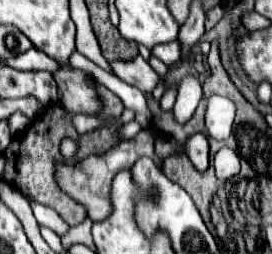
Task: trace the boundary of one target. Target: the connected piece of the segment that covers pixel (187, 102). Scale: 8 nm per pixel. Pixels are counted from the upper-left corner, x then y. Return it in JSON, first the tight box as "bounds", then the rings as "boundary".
{"bounds":[173,75,203,125],"boundary":[[[193,75],[185,77],[179,85],[177,101],[175,101],[175,107],[173,107],[175,121],[185,125],[193,117],[201,97],[203,97],[203,91],[201,91],[201,83],[197,81],[197,77],[193,77]]]}

